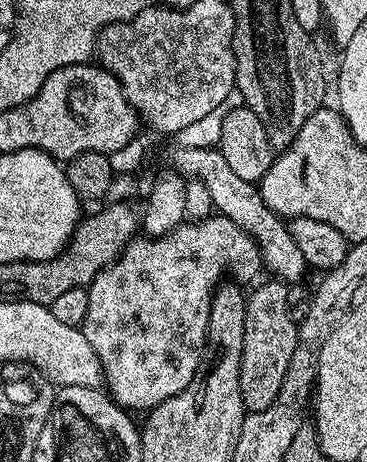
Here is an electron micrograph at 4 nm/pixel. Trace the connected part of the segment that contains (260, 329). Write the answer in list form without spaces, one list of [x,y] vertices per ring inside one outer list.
[[[281,280],[255,285],[246,299],[244,316],[244,356],[240,356],[240,396],[251,414],[278,401],[288,363],[298,343],[298,322],[290,315],[291,287]]]

